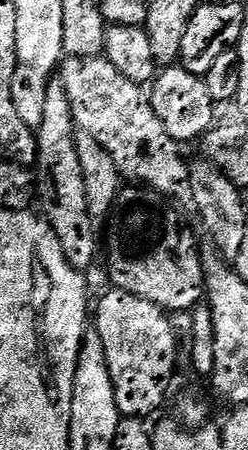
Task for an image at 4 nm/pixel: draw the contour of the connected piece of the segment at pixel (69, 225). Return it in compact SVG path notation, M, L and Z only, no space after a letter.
M51 78L47 82L45 94L45 122L37 129L37 165L43 175L43 184L47 193L43 196L42 215L51 224L57 234L57 242L61 242L61 250L65 258L74 268L87 270L95 260L95 251L100 251L101 244L95 241L96 221L91 218L87 209L85 180L81 174L81 162L77 154L75 138L77 129L75 119L71 116L71 103L62 79Z

